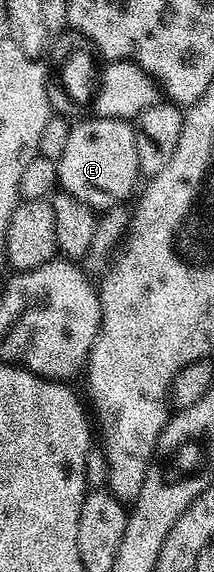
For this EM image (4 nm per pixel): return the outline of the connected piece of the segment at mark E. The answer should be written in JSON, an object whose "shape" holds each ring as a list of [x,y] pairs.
{"shape":[[[92,115],[90,119],[71,125],[69,142],[57,161],[59,188],[73,194],[73,198],[81,198],[81,202],[85,202],[85,206],[90,208],[96,210],[117,208],[127,202],[123,200],[132,199],[141,180],[135,130],[126,120],[101,118],[96,115]]]}

